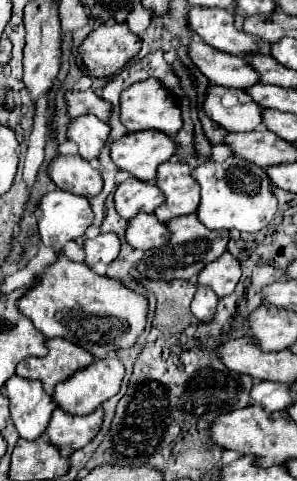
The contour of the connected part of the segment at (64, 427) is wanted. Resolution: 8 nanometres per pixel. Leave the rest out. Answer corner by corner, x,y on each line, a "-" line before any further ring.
55,409
45,429
45,435
51,441
51,445
55,445
67,457
69,453
85,447
97,435
97,431
101,429
101,421
103,409
79,417

